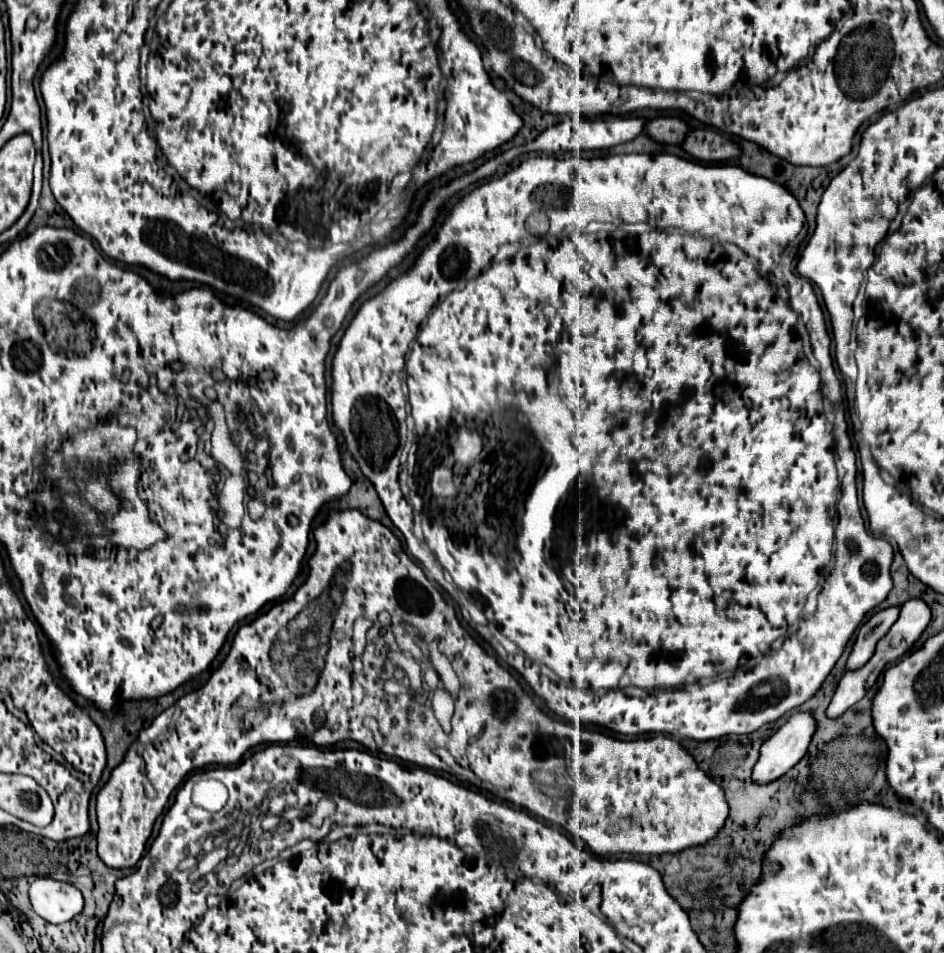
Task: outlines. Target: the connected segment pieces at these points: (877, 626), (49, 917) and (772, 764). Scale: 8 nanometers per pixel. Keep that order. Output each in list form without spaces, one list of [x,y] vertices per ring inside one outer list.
[[[899,608],[881,610],[881,612],[873,614],[859,628],[855,644],[853,644],[853,650],[851,650],[849,658],[847,658],[845,670],[857,670],[857,668],[861,668],[873,656],[877,642],[889,632],[889,628],[893,626],[893,622],[897,620],[897,614],[899,614]]]
[[[49,876],[33,878],[29,896],[33,910],[51,924],[69,922],[83,910],[81,890]]]
[[[807,712],[793,714],[769,740],[761,746],[761,756],[751,772],[751,782],[757,786],[769,784],[791,770],[807,752],[815,732],[815,720]]]

